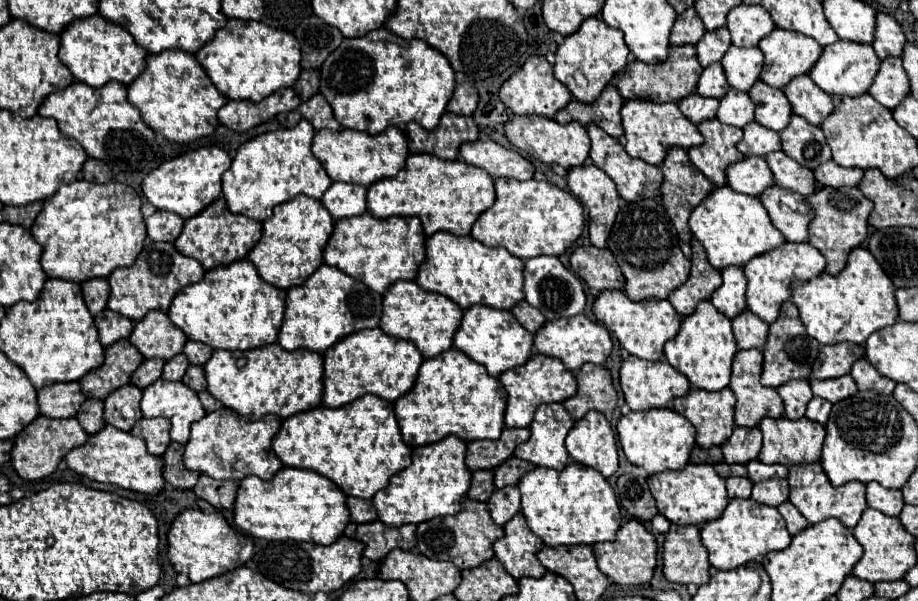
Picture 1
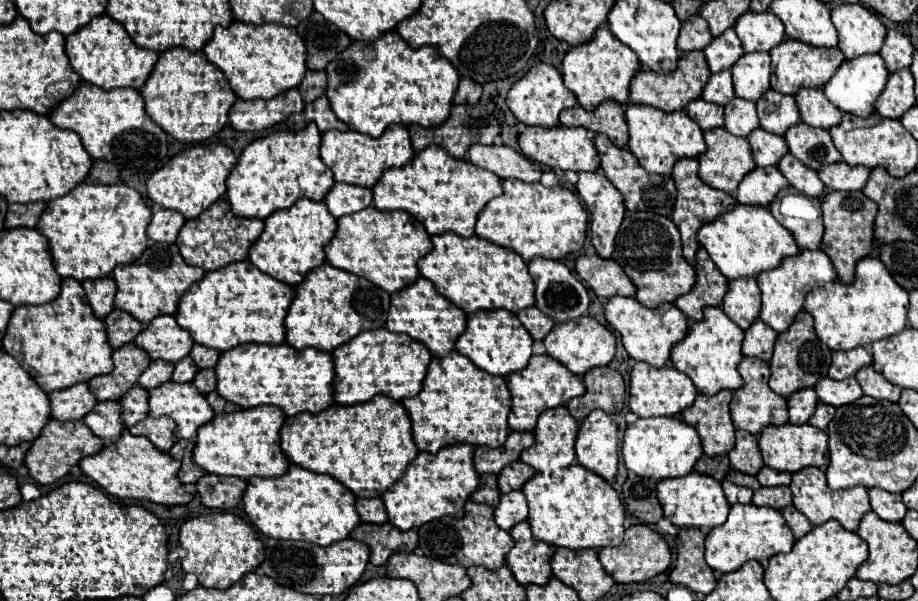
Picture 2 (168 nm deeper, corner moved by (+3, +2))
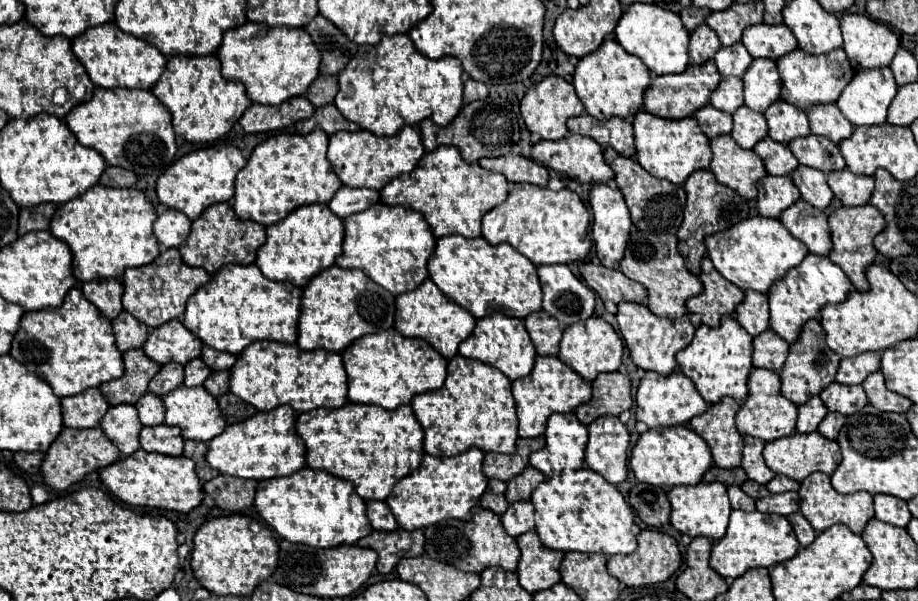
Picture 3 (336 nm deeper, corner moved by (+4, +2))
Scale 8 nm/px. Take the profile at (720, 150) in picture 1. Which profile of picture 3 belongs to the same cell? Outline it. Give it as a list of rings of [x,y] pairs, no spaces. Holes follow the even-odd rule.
[[[719,135],[711,139],[713,159],[711,159],[711,173],[719,183],[729,185],[737,195],[745,199],[755,199],[755,183],[767,175],[761,157],[751,151],[737,147],[731,135]]]

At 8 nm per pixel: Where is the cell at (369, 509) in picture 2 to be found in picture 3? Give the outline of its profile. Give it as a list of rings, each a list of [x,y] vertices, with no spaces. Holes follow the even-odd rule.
[[[367,501],[367,517],[371,521],[371,527],[377,531],[397,529],[397,521],[385,501]]]

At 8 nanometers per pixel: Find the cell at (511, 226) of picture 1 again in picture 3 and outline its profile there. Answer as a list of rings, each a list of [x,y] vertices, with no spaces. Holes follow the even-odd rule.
[[[513,183],[507,199],[483,215],[483,237],[491,245],[509,243],[515,251],[531,259],[533,265],[581,261],[591,251],[589,211],[571,189],[551,191],[547,187]]]

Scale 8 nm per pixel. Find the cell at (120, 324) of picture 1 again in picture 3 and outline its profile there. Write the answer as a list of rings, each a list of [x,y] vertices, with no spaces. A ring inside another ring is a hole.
[[[121,311],[121,315],[117,315],[117,319],[113,319],[111,323],[113,323],[113,335],[117,339],[117,349],[121,353],[143,347],[147,335],[149,335],[149,329],[145,323],[137,321],[127,311]]]

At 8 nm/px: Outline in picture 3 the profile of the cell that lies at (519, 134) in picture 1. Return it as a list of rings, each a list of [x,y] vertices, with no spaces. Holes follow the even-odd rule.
[[[567,135],[567,137],[557,139],[557,141],[541,139],[533,145],[531,159],[553,169],[553,171],[557,171],[557,173],[561,173],[561,175],[565,175],[565,177],[577,179],[581,183],[595,183],[595,181],[607,183],[609,179],[613,179],[613,171],[603,159],[601,145],[589,137],[583,137],[583,135]]]

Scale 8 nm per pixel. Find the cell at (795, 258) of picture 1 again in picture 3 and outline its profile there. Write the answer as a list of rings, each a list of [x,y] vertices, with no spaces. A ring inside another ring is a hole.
[[[809,253],[797,267],[789,269],[787,275],[777,279],[777,283],[773,283],[773,287],[769,289],[769,295],[767,295],[769,297],[769,311],[771,311],[769,327],[777,335],[781,335],[787,343],[793,343],[799,335],[801,325],[807,319],[817,317],[817,311],[827,303],[845,301],[845,297],[851,289],[853,289],[853,285],[849,283],[849,279],[841,271],[841,267],[831,263],[827,257]]]

